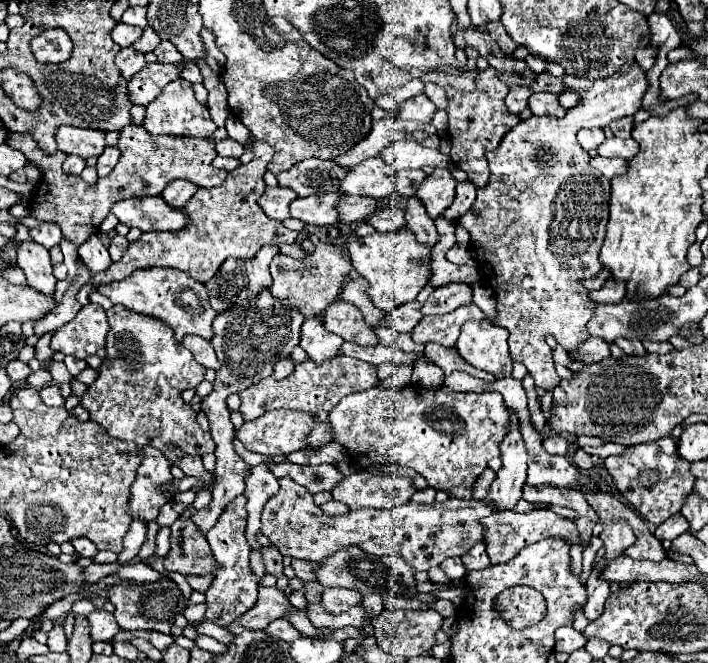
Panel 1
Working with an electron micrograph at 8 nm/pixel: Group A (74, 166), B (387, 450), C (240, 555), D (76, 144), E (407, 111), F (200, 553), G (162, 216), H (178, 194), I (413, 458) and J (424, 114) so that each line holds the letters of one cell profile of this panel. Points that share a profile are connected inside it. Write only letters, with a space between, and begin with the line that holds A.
A
B I
C
D
E J
F
G
H

